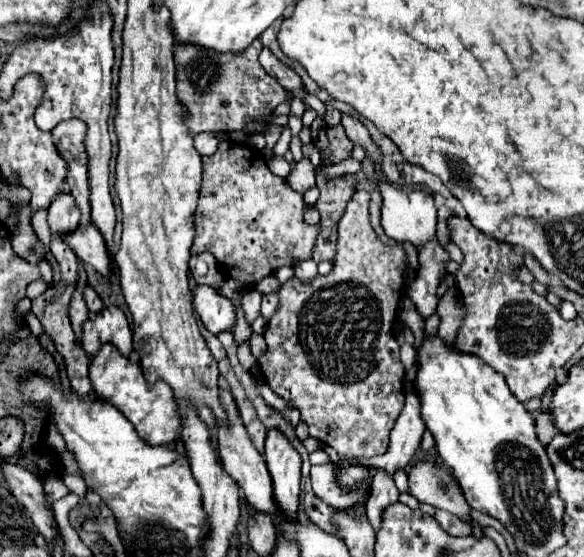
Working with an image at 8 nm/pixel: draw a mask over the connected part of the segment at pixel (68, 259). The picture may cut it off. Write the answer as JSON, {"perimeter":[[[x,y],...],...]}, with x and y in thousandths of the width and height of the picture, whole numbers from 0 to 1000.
{"perimeter":[[[89,427],[86,434],[86,452],[89,460],[99,467],[103,474],[103,503],[96,510],[89,510],[72,531],[65,531],[62,539],[55,539],[55,560],[62,564],[62,571],[68,575],[75,596],[89,607],[96,628],[103,632],[103,639],[110,643],[110,654],[113,654],[113,664],[116,664],[116,679],[120,679],[120,689],[130,704],[137,707],[154,707],[158,704],[158,689],[151,682],[151,657],[154,657],[154,636],[137,621],[137,614],[130,610],[130,600],[123,592],[123,582],[120,582],[120,571],[116,571],[116,553],[120,553],[120,535],[130,521],[130,510],[134,510],[134,463],[130,456],[123,452],[123,445],[116,445],[116,438],[110,438],[106,431],[99,427]]]}

